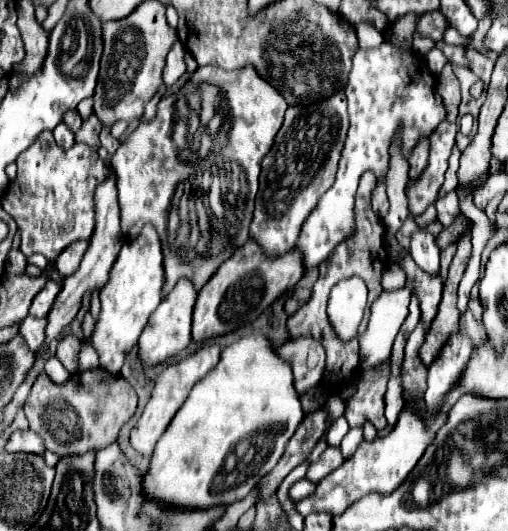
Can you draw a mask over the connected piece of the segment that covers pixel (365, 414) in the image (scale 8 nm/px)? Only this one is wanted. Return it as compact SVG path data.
M389 360L381 362L377 368L369 368L357 384L357 392L346 402L344 416L349 426L363 426L365 420L371 420L377 430L387 426L383 416L383 394L387 380L385 370L389 370Z

